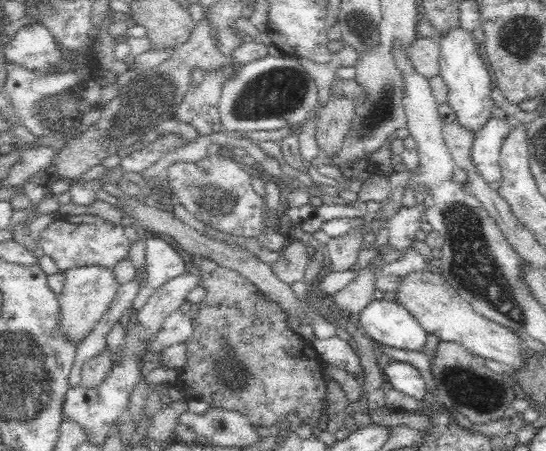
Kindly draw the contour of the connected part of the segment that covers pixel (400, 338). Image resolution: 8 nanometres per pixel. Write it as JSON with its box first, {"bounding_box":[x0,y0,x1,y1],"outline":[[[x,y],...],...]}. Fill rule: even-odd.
{"bounding_box":[359,299,425,351],"outline":[[[373,299],[359,313],[360,324],[368,338],[388,347],[421,351],[425,329],[397,300]]]}

